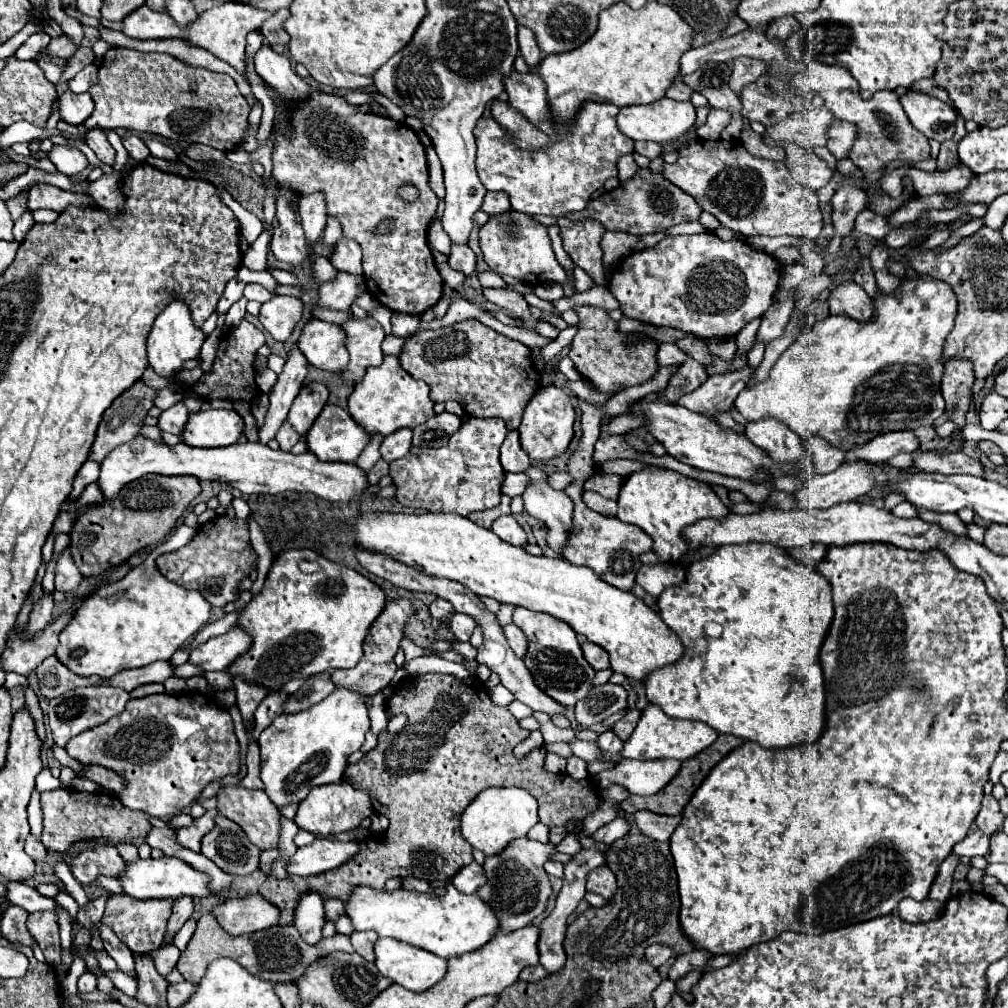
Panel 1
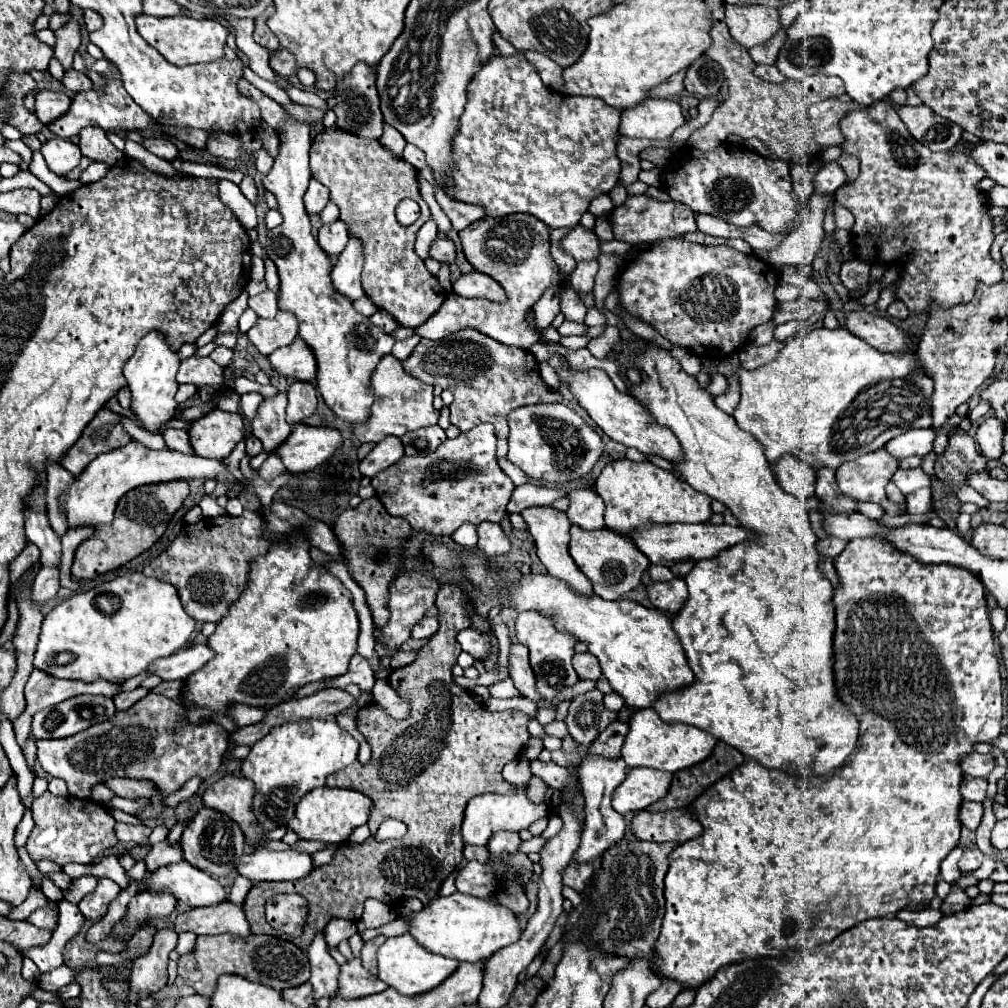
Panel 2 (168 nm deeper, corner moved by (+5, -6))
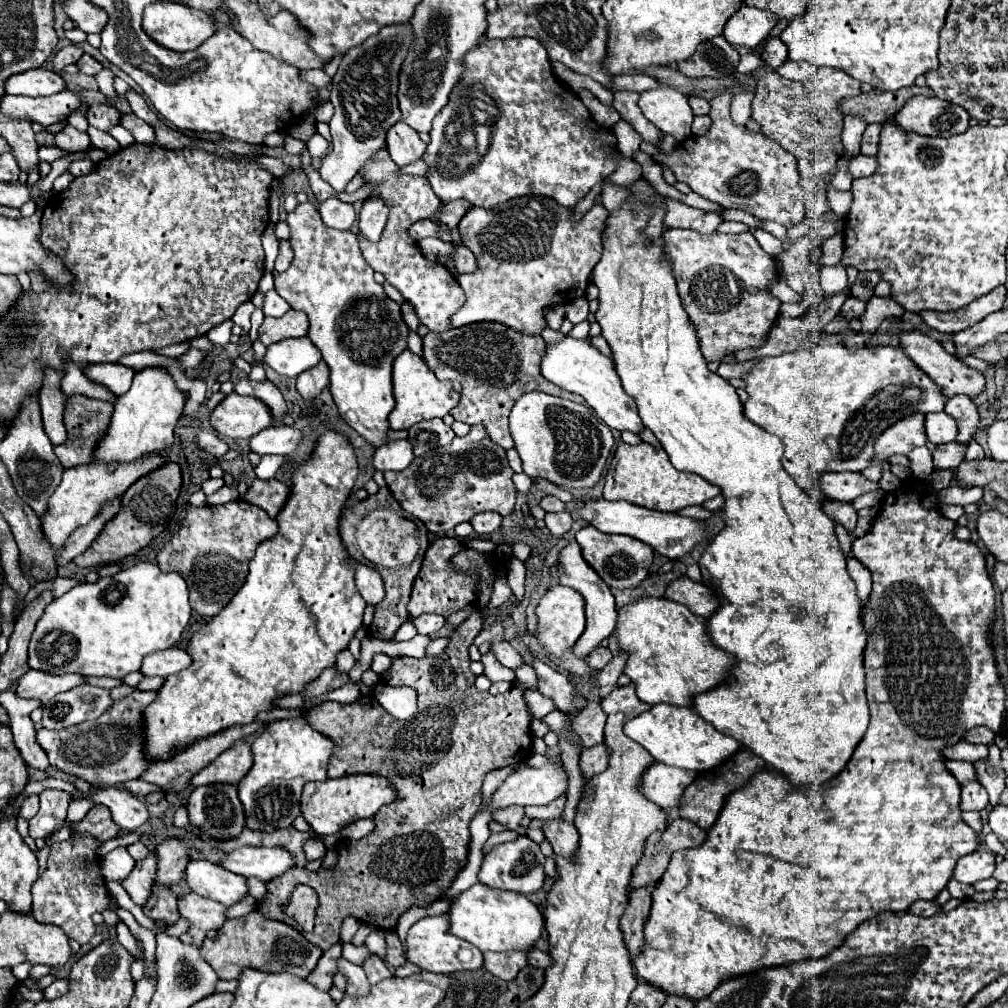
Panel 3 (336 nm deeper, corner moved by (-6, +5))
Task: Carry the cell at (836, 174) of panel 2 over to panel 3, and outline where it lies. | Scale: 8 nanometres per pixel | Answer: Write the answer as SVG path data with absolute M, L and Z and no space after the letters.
M859 154L859 156L853 156L853 158L849 160L849 166L847 166L849 174L855 176L855 178L871 176L875 168L877 168L877 160L871 158L871 156L861 156L861 154Z

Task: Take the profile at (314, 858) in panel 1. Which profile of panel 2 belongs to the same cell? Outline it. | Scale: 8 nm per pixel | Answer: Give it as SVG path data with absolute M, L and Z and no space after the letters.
M252 849L242 855L236 871L254 885L262 881L296 881L312 871L312 857L298 851Z

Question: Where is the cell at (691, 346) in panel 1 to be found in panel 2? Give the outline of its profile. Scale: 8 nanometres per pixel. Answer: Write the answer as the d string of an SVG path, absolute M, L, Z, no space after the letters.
M712 375L712 385L708 385L708 391L716 397L728 391L728 381L722 375Z

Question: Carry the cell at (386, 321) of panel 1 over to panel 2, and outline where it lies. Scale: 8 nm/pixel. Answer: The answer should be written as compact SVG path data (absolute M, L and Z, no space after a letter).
M386 355L380 365L376 367L372 375L372 387L374 387L374 405L372 415L368 417L366 425L354 427L354 435L362 443L380 443L384 437L394 435L402 437L408 431L416 431L428 425L436 425L440 419L440 411L432 405L432 387L422 383L420 379L408 375L402 369L402 363L394 355Z

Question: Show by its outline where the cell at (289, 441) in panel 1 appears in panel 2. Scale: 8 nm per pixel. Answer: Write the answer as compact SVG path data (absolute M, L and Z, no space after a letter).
M278 393L272 399L264 399L252 419L252 433L262 441L266 453L272 453L292 431L284 419L284 409L286 393Z

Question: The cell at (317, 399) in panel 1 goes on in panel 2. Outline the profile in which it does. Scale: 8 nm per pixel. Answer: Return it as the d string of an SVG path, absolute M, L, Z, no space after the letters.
M296 381L288 387L288 407L286 407L286 421L290 425L310 417L316 411L316 387L306 381Z

